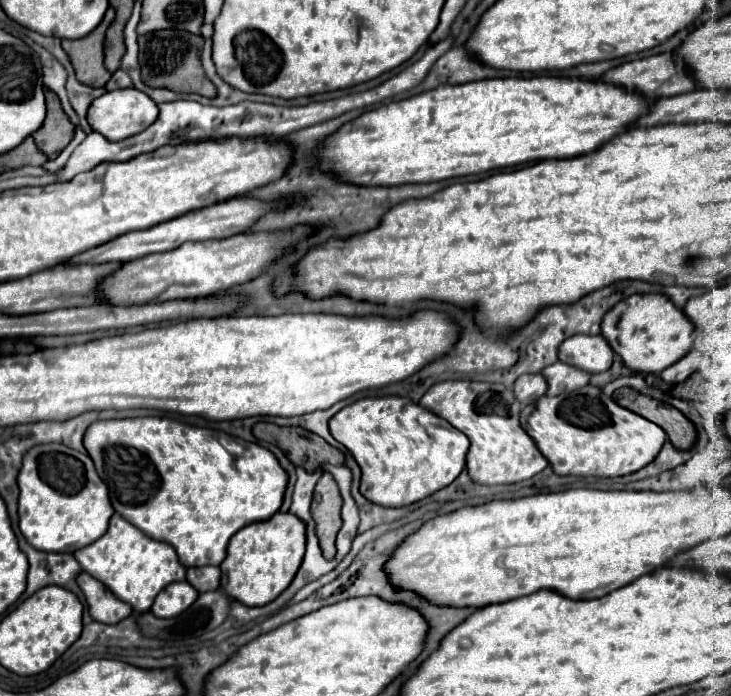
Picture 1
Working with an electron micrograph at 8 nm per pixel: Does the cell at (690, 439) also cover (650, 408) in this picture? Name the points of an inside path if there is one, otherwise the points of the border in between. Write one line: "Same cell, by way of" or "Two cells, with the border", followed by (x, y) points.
Same cell, by way of (672, 423)

